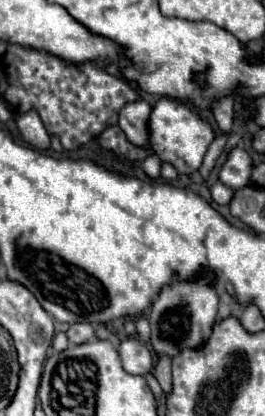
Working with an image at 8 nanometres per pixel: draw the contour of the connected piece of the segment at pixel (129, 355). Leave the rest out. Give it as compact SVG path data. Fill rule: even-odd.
M126 337L120 343L120 359L122 367L132 375L144 375L152 371L152 353L138 337Z

